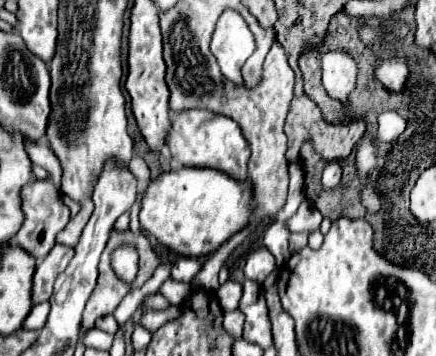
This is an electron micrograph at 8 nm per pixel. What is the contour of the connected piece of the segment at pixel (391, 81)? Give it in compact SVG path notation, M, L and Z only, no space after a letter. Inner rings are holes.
M389 57L389 59L381 61L381 63L375 67L375 77L377 77L387 89L389 89L389 87L397 87L397 89L393 89L393 91L401 91L401 87L405 86L407 75L409 75L407 63L403 63L401 57Z

